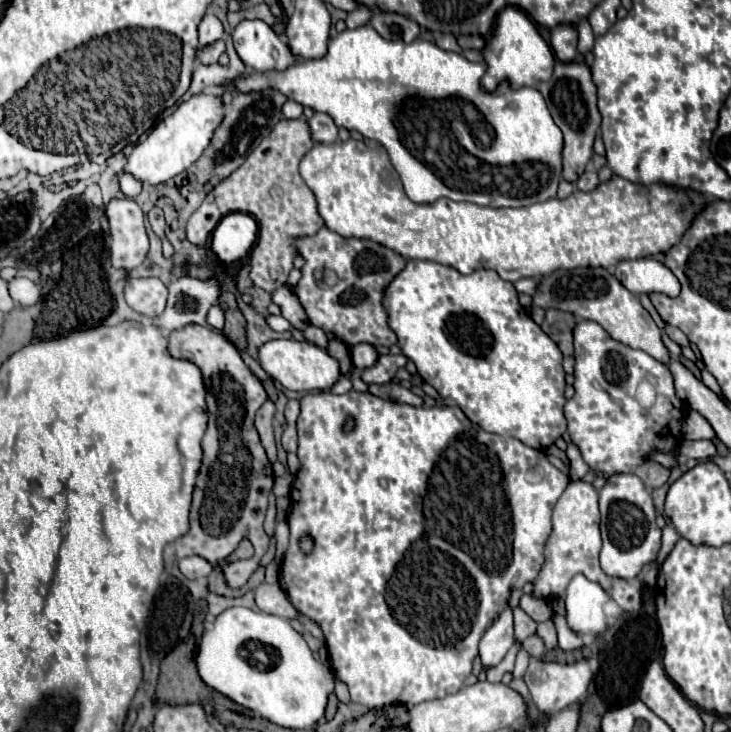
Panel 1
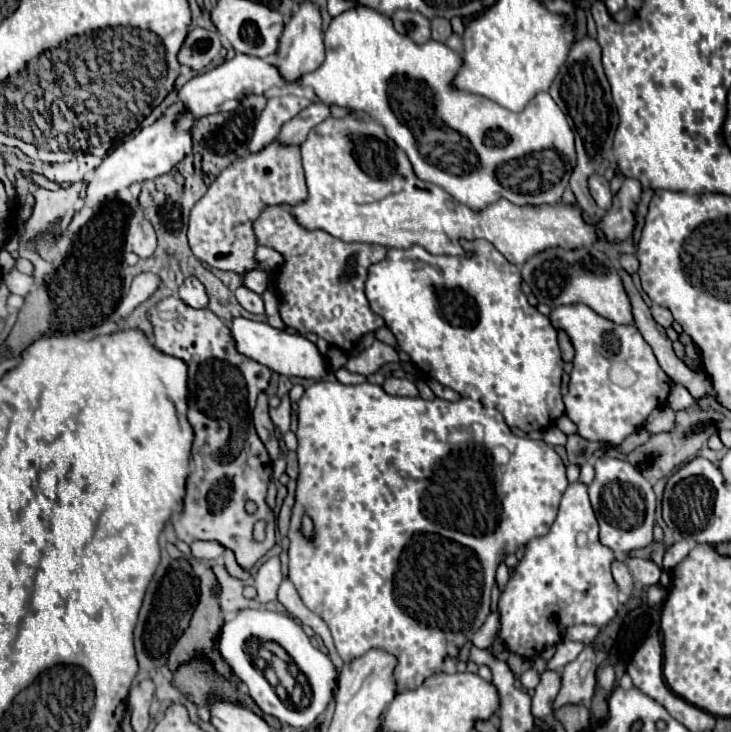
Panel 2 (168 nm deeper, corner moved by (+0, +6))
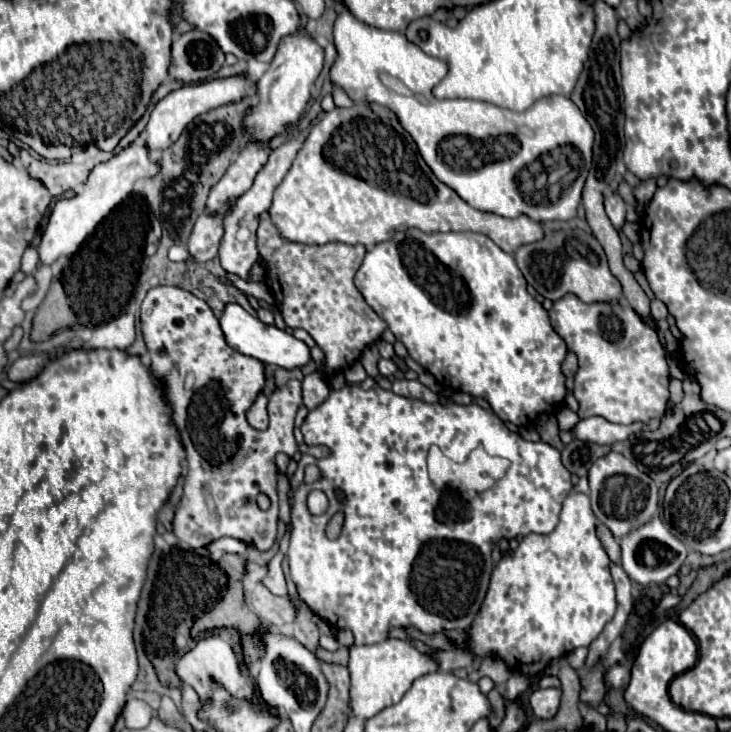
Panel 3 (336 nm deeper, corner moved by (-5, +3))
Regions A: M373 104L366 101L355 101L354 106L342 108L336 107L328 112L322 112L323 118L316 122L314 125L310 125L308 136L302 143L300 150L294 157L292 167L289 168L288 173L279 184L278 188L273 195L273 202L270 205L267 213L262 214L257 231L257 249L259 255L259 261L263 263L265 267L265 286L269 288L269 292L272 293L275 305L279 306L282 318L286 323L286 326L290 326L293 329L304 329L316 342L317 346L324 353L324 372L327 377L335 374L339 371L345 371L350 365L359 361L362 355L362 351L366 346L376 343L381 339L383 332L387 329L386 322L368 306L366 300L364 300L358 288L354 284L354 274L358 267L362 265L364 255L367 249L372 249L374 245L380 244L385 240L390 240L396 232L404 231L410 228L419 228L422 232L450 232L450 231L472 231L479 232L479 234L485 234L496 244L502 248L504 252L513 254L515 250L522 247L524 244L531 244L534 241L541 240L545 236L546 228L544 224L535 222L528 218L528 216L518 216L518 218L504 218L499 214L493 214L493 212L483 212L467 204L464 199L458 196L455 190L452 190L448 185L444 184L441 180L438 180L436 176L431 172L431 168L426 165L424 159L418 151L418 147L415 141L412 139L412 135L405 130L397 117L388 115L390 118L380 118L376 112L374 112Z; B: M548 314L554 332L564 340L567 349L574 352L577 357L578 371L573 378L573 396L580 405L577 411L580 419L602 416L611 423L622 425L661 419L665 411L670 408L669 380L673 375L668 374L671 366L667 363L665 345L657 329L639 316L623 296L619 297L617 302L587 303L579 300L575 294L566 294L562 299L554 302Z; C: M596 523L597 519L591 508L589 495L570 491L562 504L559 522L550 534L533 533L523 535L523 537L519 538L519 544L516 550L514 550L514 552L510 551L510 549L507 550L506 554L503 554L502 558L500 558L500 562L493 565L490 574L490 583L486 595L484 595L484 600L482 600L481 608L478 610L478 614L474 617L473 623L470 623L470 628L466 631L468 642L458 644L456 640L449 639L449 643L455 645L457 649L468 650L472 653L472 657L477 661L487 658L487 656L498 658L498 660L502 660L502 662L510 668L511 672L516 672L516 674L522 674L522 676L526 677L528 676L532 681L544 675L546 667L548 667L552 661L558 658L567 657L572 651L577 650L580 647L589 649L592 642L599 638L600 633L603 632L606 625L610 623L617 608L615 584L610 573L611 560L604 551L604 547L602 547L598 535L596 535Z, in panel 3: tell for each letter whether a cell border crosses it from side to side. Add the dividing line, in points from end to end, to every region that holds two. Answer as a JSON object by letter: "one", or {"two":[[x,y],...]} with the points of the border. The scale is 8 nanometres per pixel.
{"A":{"two":[[267,213],[277,233],[287,241],[310,245],[342,241],[361,243],[367,248]]},"B":"one","C":"one"}

